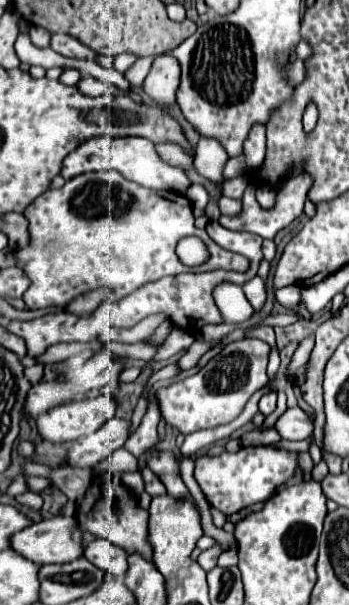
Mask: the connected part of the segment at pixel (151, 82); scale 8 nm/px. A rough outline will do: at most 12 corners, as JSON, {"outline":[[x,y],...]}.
{"outline":[[155,59],[143,89],[161,107],[175,103],[181,69]]}

